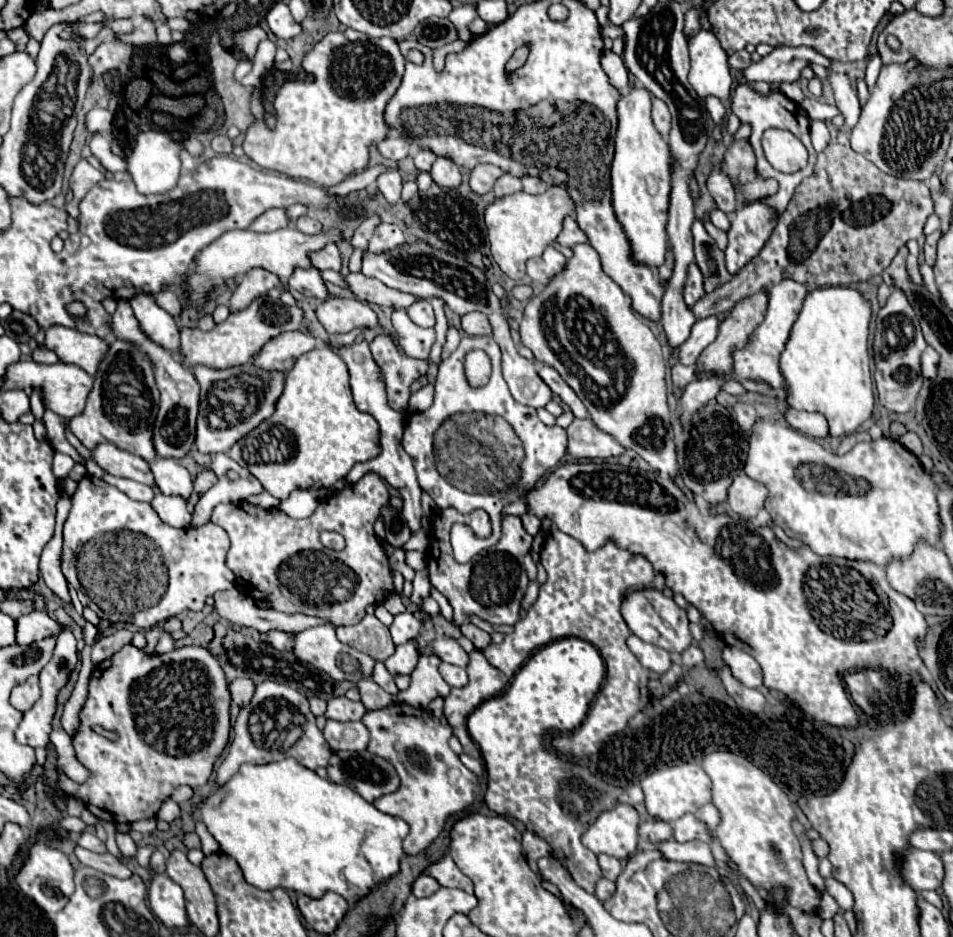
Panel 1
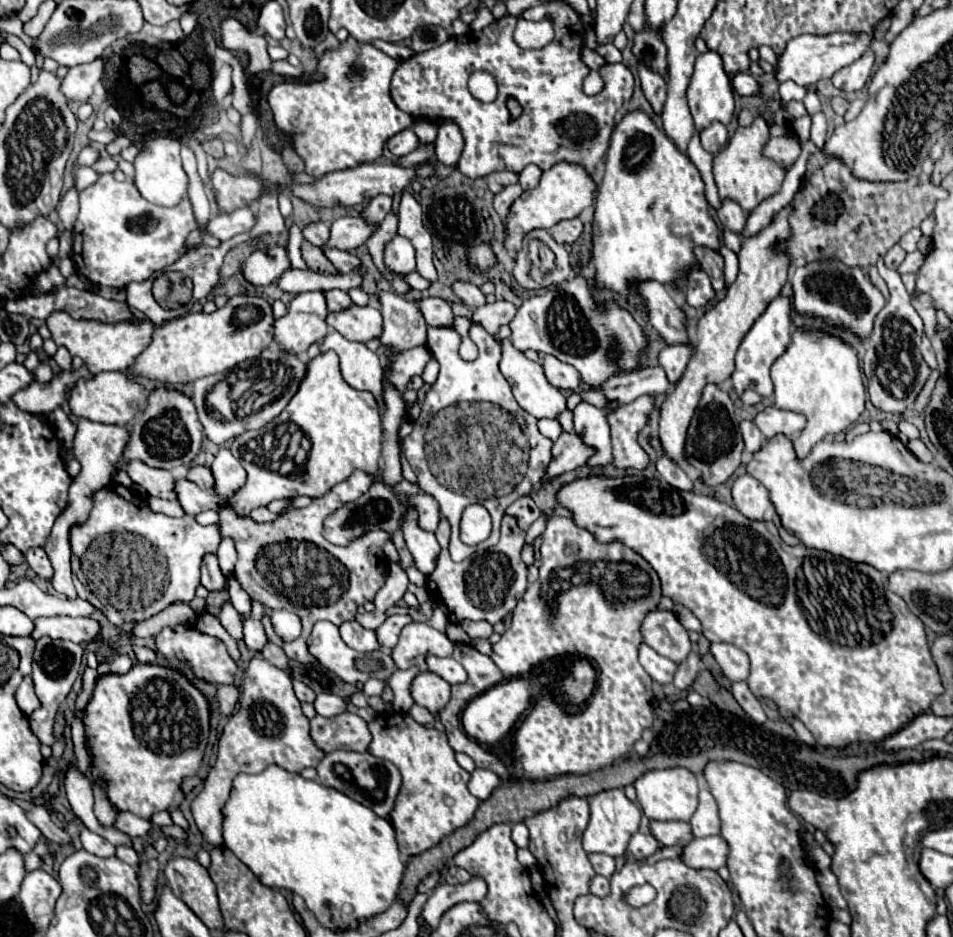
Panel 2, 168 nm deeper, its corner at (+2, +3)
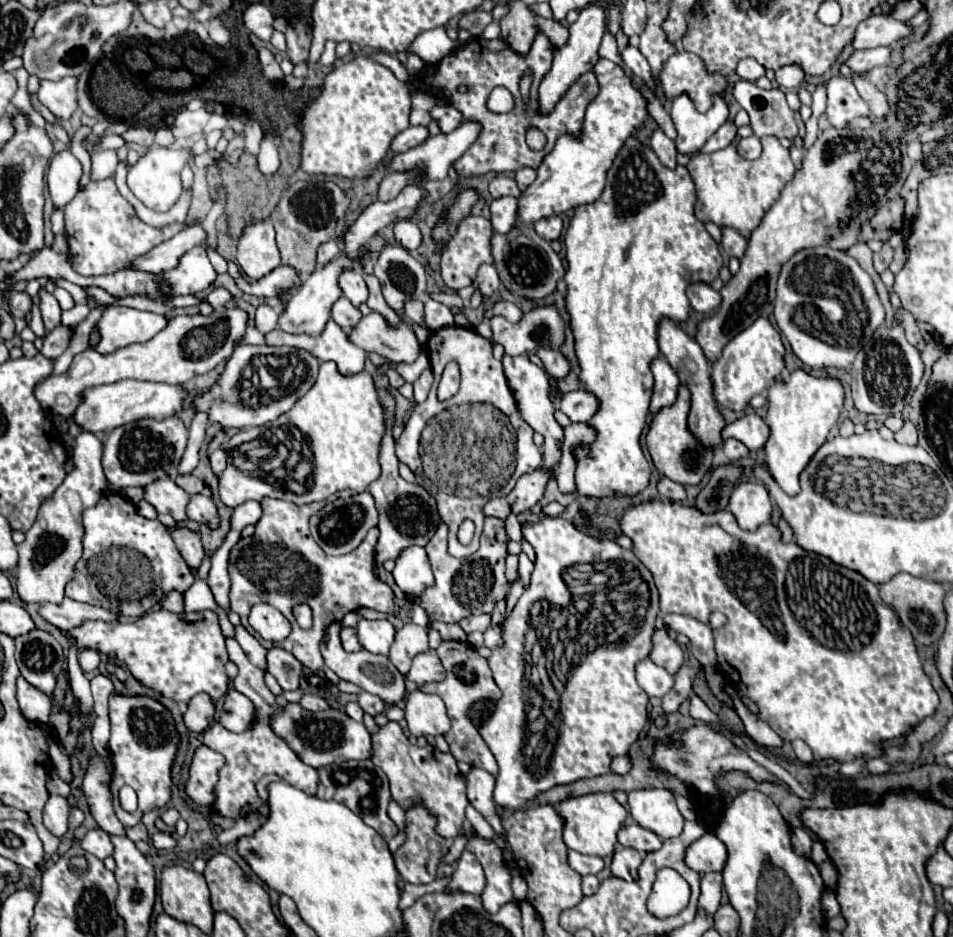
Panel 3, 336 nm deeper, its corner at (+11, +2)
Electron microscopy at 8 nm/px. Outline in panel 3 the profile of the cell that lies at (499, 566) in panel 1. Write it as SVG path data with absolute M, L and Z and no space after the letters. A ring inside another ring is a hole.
M486 518L484 532L480 536L480 550L474 552L466 560L452 558L446 552L446 536L448 526L444 522L438 524L436 534L430 544L426 544L426 552L434 572L434 586L426 588L420 596L420 606L426 610L432 622L460 622L472 614L492 614L498 600L508 598L510 582L506 580L506 556L508 556L508 536L504 522L500 518Z

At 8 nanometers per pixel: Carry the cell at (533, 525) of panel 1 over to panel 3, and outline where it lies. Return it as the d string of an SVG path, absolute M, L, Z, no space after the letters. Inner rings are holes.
M492 498L492 500L484 506L484 514L486 514L486 516L500 518L500 520L506 520L506 516L510 516L510 504L506 504L504 498Z

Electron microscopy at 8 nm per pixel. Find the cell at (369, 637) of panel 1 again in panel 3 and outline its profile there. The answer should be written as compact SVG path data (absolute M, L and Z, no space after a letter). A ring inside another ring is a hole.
M342 628L340 638L342 638L342 646L344 646L346 652L358 652L358 650L362 650L362 646L358 642L356 628Z

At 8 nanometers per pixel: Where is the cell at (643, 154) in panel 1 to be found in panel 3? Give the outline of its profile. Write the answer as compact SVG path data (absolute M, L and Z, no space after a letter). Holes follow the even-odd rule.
M630 136L608 170L608 182L602 196L592 204L578 206L570 220L564 240L568 252L568 272L564 276L568 284L566 306L576 336L580 382L600 400L600 410L590 420L590 426L598 430L598 438L594 444L582 446L576 452L576 488L582 496L634 496L648 486L650 466L640 448L640 434L646 424L654 388L650 362L660 356L656 342L658 322L662 318L672 318L678 324L684 322L690 312L686 286L690 282L710 284L718 278L722 266L718 244L694 216L694 202L696 190L690 172L686 172L684 166L676 166L674 170L666 168L658 156L654 156L650 146L642 144L636 136Z

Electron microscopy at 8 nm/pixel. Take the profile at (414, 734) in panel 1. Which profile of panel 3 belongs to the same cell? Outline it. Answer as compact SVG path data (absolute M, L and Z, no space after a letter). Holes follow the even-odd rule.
M388 722L376 734L372 734L370 760L386 772L392 798L402 810L410 810L422 804L436 818L436 832L442 838L458 836L460 828L466 822L464 810L468 806L468 798L464 776L460 774L456 760L450 752L442 752L436 744L412 744L398 722Z

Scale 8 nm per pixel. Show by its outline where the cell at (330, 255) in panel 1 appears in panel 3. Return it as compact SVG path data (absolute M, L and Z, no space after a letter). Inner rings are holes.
M346 268L346 270L342 270L340 276L338 276L338 284L340 284L344 296L346 296L354 306L366 302L366 298L368 298L368 288L366 288L366 282L364 282L364 278L362 278L362 272L358 272L358 270L354 270L354 268Z

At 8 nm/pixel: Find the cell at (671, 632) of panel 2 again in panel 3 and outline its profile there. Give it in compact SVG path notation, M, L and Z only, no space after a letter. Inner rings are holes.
M666 628L654 630L652 636L652 652L650 660L662 668L666 668L670 674L676 674L676 670L684 662L684 652L676 640L672 640L666 632Z

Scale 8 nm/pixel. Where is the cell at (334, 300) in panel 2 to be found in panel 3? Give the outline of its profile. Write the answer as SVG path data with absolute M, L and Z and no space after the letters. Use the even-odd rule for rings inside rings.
M340 296L334 306L332 306L332 320L340 326L340 328L352 328L354 324L358 324L358 320L362 318L360 310L354 308L350 304L350 300L346 300L346 296Z

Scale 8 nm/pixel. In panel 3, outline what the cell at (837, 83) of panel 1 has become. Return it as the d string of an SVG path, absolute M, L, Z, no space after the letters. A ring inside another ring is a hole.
M878 46L878 48L870 48L870 50L856 50L854 54L850 54L844 60L844 64L856 74L866 74L870 68L884 66L888 56L890 56L888 46Z

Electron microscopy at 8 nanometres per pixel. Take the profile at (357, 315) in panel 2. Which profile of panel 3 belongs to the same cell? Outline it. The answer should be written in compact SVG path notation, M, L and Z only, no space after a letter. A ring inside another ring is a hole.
M378 312L364 316L346 332L348 340L366 352L378 352L390 362L414 362L420 354L420 344L408 326L390 328Z

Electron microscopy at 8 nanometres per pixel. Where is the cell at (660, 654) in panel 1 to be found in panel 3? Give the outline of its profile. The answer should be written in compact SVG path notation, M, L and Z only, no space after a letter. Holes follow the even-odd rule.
M650 658L640 660L636 664L636 680L648 696L662 698L674 684L674 676L670 676L664 668L656 666Z

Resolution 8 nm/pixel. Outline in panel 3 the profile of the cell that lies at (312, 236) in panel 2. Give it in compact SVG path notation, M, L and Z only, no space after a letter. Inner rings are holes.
M330 240L330 242L320 244L320 248L318 248L318 266L316 268L324 268L338 254L340 254L340 248L338 248L338 242L336 240Z

